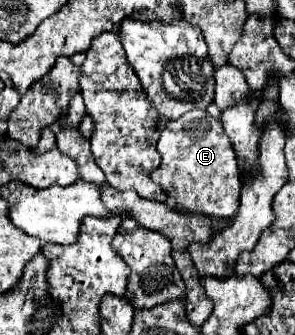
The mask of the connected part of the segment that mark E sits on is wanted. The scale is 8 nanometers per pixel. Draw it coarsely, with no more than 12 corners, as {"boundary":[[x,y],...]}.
{"boundary":[[217,118],[167,122],[151,178],[177,210],[235,216],[241,178]]}

